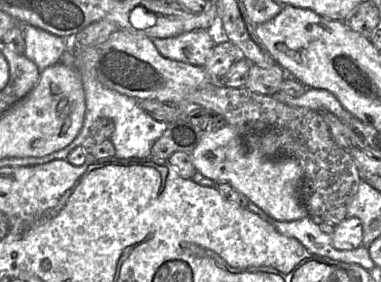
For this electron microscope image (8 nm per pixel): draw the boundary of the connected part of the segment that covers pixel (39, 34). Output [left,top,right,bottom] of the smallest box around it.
[21,24,67,71]

